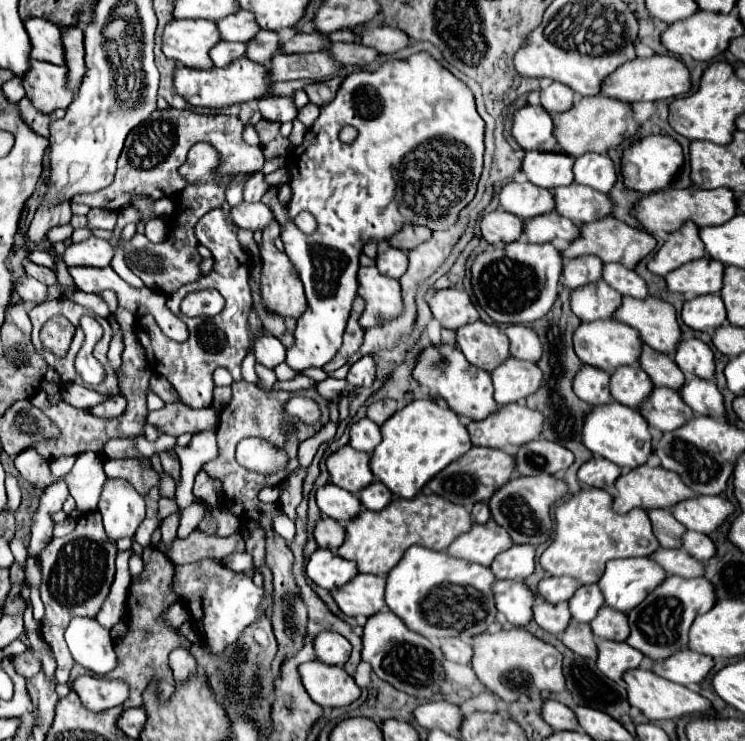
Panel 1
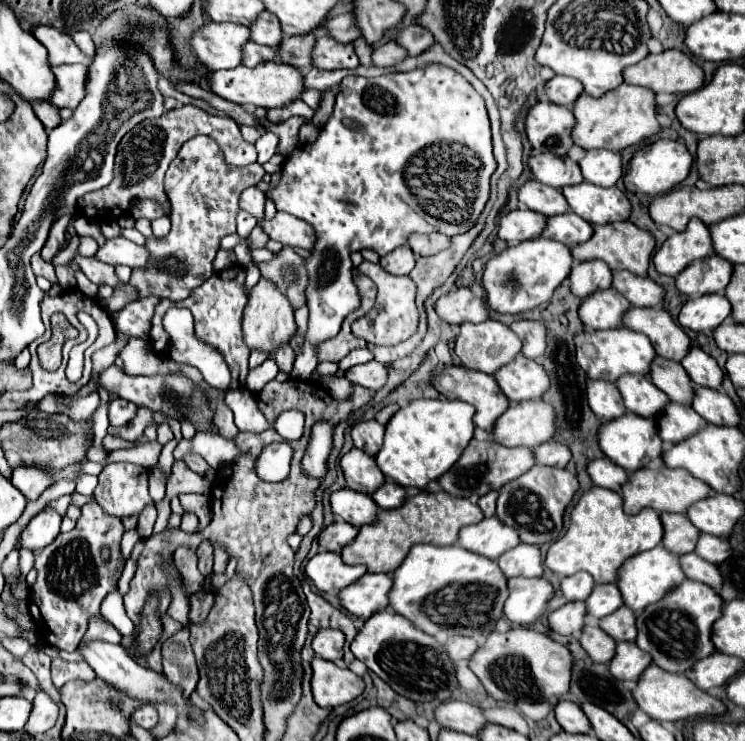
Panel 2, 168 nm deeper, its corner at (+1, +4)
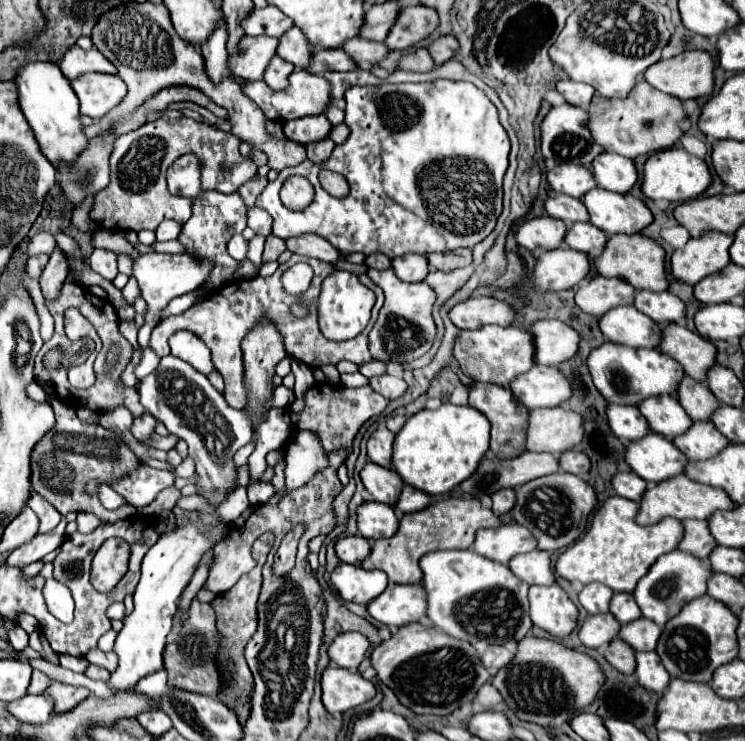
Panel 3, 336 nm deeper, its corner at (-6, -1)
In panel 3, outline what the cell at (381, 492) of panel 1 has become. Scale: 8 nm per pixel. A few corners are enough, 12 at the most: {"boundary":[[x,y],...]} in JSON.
{"boundary":[[403,488],[397,508],[417,512],[431,504],[431,496],[411,488]]}

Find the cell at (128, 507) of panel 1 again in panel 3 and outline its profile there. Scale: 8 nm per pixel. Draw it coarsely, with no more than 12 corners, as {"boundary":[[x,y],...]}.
{"boundary":[[141,464],[113,482],[131,506],[143,508],[173,486],[175,474]]}

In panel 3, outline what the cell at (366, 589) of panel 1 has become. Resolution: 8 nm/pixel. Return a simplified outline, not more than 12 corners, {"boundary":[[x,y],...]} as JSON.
{"boundary":[[389,584],[367,604],[373,618],[401,628],[427,618],[421,584]]}

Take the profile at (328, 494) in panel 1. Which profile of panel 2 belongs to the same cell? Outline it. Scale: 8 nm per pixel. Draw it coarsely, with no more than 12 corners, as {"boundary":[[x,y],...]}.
{"boundary":[[348,487],[330,493],[336,521],[362,527],[376,519],[370,495]]}

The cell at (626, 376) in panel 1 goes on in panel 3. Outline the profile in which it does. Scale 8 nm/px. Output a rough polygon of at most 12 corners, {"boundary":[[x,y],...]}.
{"boundary":[[667,394],[643,400],[639,410],[651,430],[669,440],[693,420]]}

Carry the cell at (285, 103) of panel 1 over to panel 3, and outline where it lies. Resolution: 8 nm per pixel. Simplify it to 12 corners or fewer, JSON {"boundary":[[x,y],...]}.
{"boundary":[[325,114],[283,122],[289,140],[307,146],[325,140],[331,122]]}

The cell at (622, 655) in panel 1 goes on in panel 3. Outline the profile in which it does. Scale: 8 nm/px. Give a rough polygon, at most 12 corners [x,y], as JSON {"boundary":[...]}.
{"boundary":[[637,652],[637,680],[657,694],[671,676],[657,652]]}

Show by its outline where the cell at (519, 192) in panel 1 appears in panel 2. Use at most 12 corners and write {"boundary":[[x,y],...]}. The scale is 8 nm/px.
{"boundary":[[526,181],[518,189],[522,207],[546,217],[568,211],[562,191]]}

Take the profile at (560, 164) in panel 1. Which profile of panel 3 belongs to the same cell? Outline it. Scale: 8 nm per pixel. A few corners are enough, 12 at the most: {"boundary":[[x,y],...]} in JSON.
{"boundary":[[577,164],[547,172],[555,192],[583,198],[597,186],[593,172]]}

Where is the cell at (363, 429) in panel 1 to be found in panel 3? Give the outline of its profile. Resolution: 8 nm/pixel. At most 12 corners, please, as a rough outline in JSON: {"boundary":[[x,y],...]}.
{"boundary":[[387,428],[367,442],[369,460],[393,468],[395,434]]}

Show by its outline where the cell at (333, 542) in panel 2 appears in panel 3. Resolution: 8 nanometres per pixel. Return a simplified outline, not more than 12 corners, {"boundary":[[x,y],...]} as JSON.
{"boundary":[[363,536],[341,538],[335,552],[341,562],[361,566],[371,544]]}

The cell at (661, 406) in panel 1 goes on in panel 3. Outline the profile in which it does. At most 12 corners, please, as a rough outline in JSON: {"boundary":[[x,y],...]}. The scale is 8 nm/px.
{"boundary":[[713,422],[693,426],[673,442],[695,462],[729,444]]}

